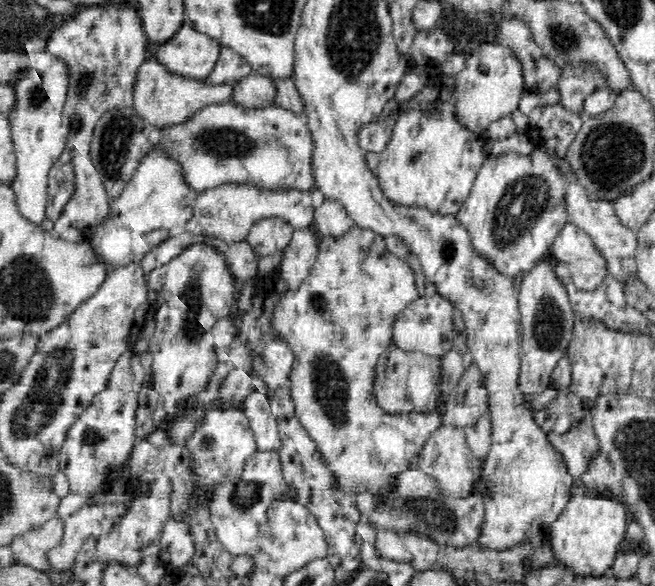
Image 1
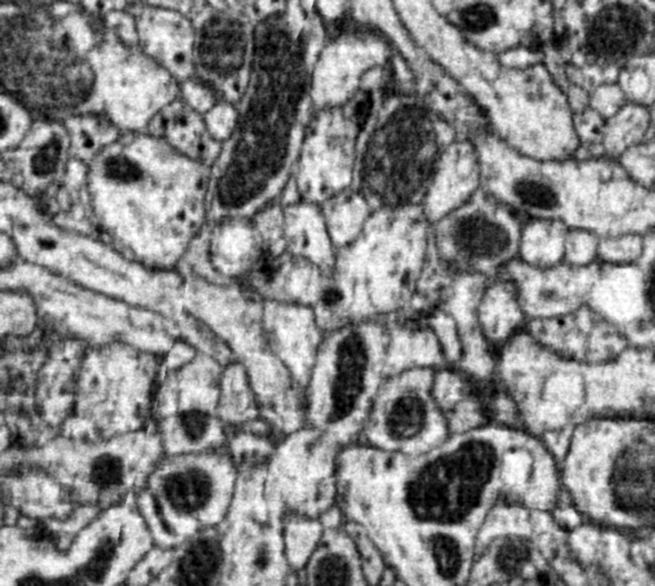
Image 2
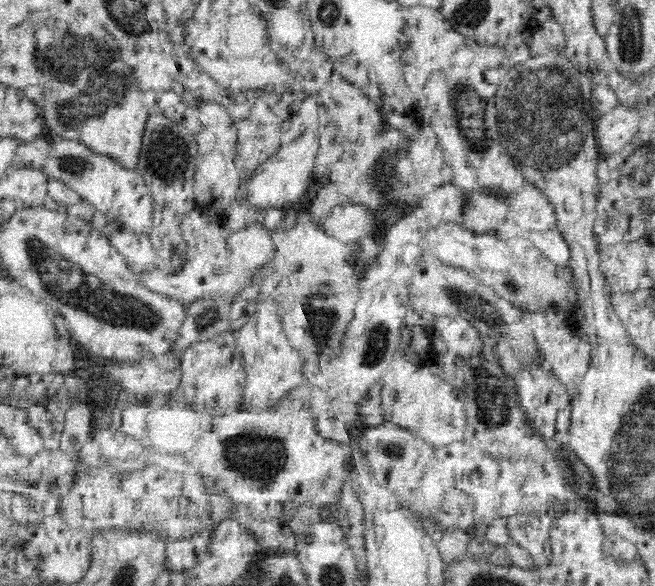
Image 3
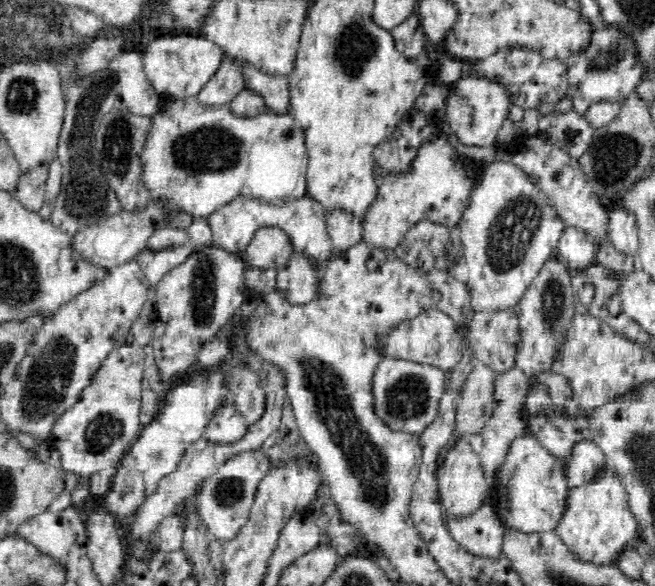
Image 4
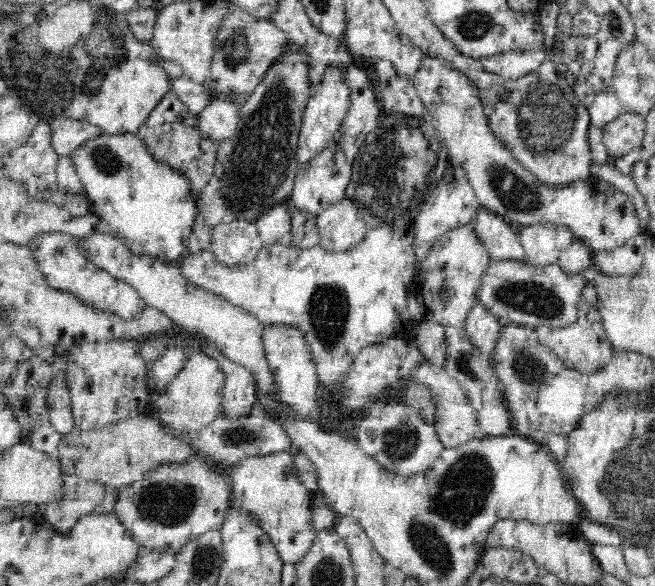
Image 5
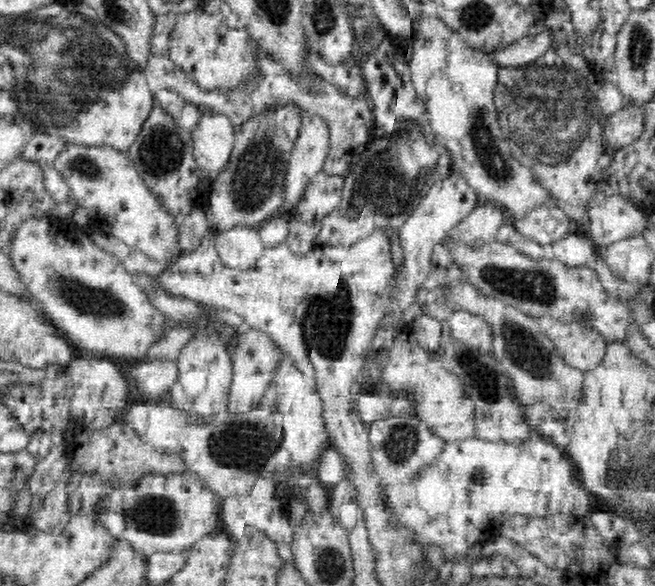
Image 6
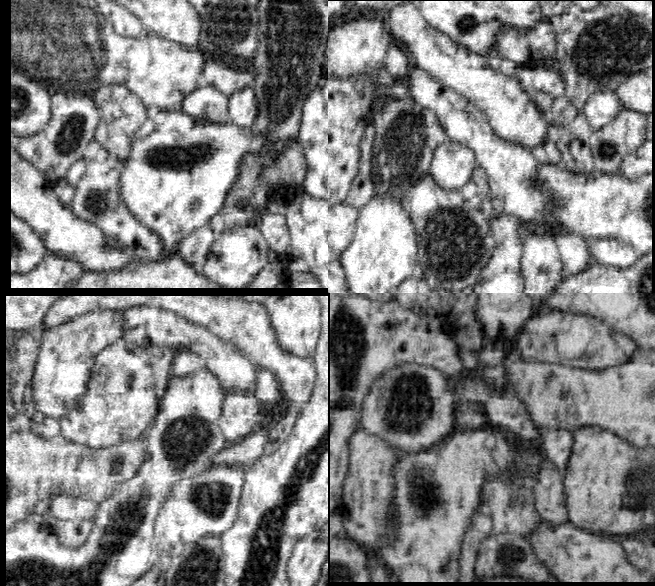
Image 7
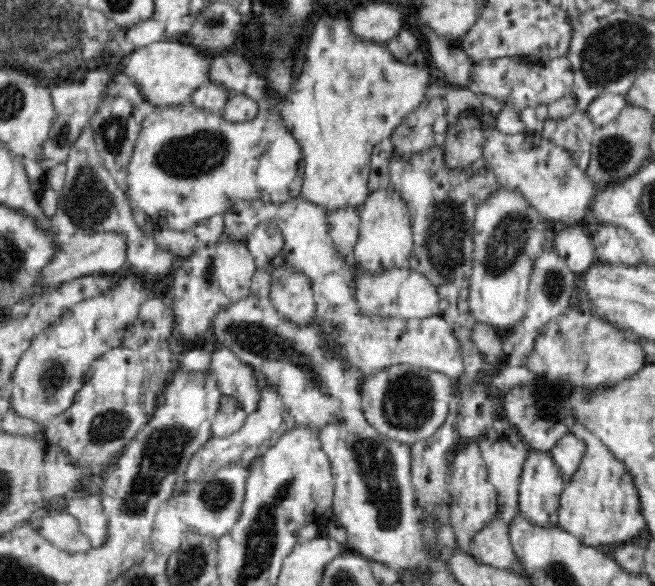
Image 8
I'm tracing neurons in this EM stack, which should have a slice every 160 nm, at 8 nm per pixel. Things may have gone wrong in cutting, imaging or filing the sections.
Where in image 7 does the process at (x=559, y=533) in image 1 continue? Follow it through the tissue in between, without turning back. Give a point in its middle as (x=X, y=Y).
(x=611, y=486)

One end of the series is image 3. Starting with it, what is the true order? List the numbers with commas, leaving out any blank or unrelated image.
3, 6, 5, 2, 7, 8, 4, 1

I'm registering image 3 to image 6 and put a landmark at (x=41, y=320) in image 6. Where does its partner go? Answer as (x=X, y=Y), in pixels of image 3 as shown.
(x=47, y=321)

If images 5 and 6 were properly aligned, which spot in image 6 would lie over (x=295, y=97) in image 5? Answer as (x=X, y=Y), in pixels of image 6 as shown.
(x=293, y=105)

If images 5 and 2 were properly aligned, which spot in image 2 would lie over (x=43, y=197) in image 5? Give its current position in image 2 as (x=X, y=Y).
(x=40, y=204)

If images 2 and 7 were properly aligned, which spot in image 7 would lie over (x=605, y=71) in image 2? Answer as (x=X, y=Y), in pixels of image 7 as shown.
(x=598, y=79)

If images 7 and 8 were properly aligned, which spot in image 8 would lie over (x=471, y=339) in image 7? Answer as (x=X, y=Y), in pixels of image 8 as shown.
(x=469, y=344)

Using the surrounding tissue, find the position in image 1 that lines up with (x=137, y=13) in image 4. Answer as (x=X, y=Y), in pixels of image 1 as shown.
(x=133, y=6)

